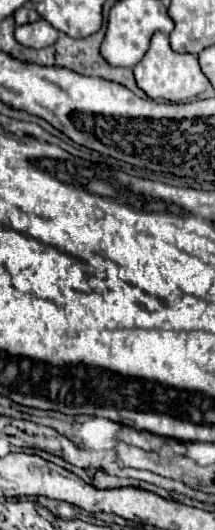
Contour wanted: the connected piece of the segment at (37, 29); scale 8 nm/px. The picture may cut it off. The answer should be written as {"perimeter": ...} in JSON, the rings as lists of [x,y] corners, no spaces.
{"perimeter":[[[38,18],[36,22],[16,28],[16,40],[22,46],[44,48],[44,46],[52,46],[56,38],[58,38],[58,30],[52,24],[48,24],[44,18]]]}

